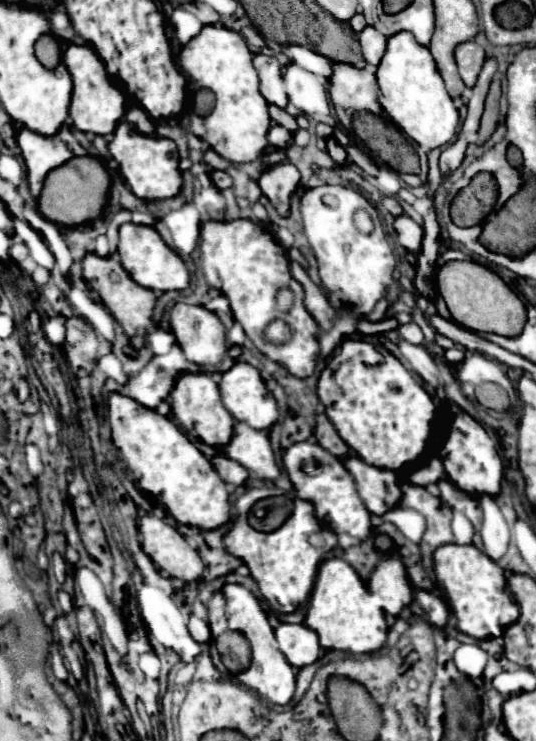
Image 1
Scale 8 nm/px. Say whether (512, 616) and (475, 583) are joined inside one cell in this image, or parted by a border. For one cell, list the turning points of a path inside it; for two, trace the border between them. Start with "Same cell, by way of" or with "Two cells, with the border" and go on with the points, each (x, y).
Same cell, by way of (490, 589)

